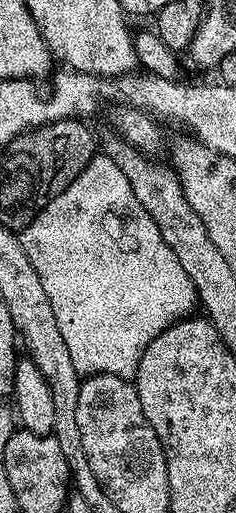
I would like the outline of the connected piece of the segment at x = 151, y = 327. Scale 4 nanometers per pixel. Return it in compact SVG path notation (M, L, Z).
M96 155L86 165L77 178L63 192L57 196L50 196L49 202L25 229L19 233L23 251L27 251L27 259L31 259L31 267L39 275L43 283L43 291L47 291L47 303L51 303L51 311L55 315L55 323L59 323L59 335L63 335L63 343L67 343L67 351L71 351L71 363L75 363L75 371L79 375L92 375L94 373L106 373L116 377L133 379L137 376L139 359L143 351L157 338L167 327L174 325L176 321L184 321L198 308L197 288L191 283L191 279L183 271L179 259L175 259L175 251L159 235L159 231L153 225L151 215L135 199L135 191L127 183L127 175L119 171L119 167L109 157Z

